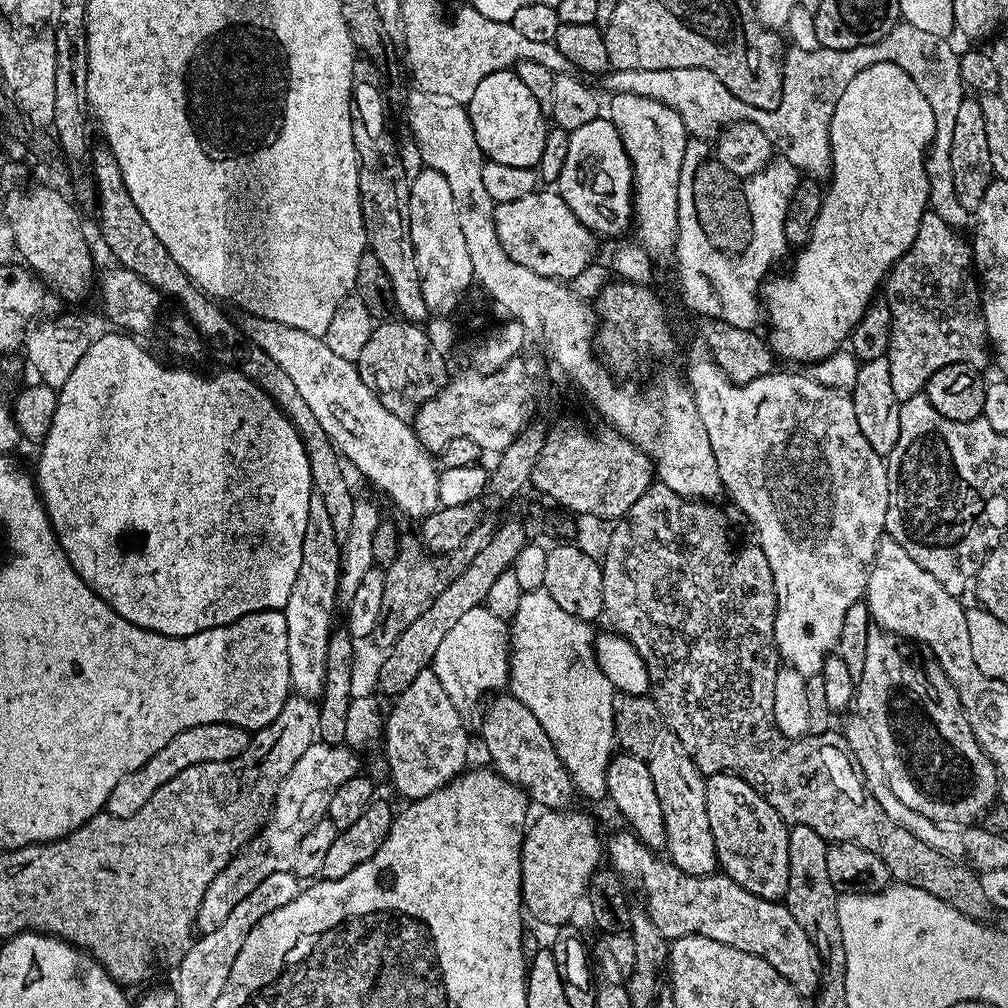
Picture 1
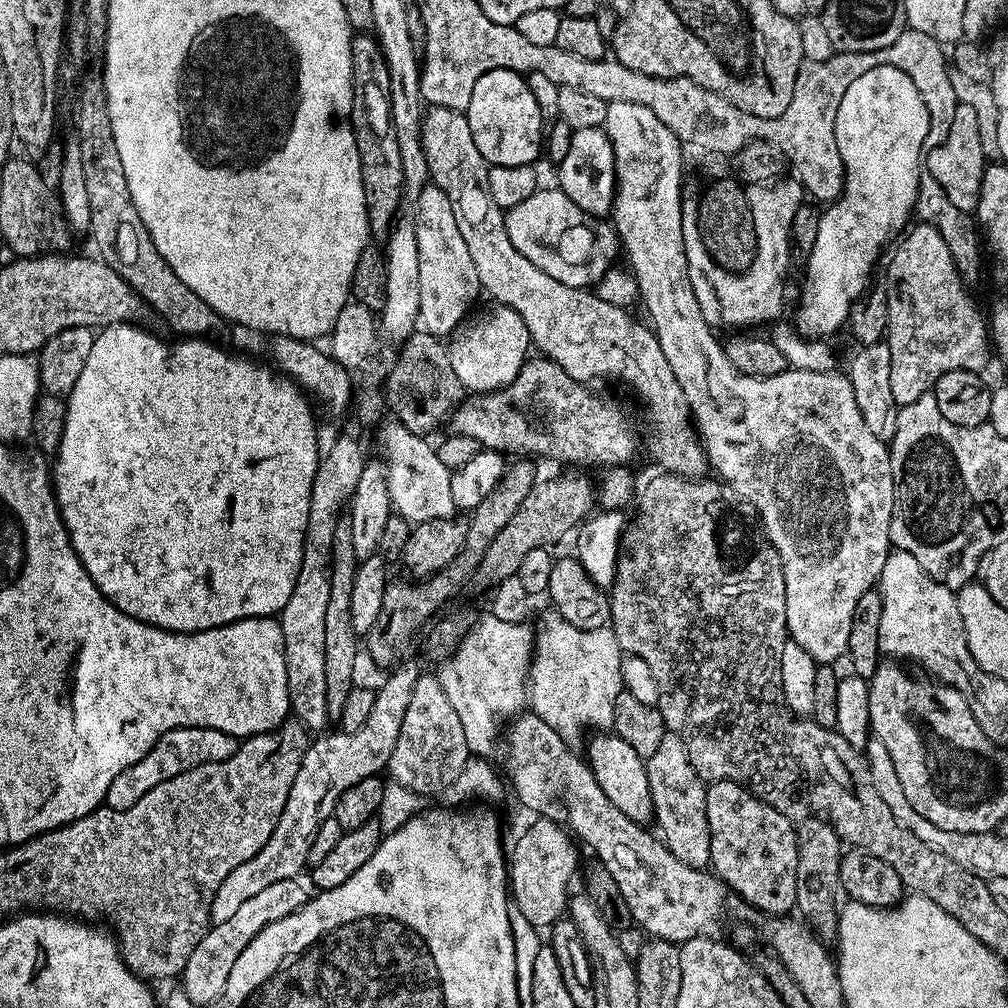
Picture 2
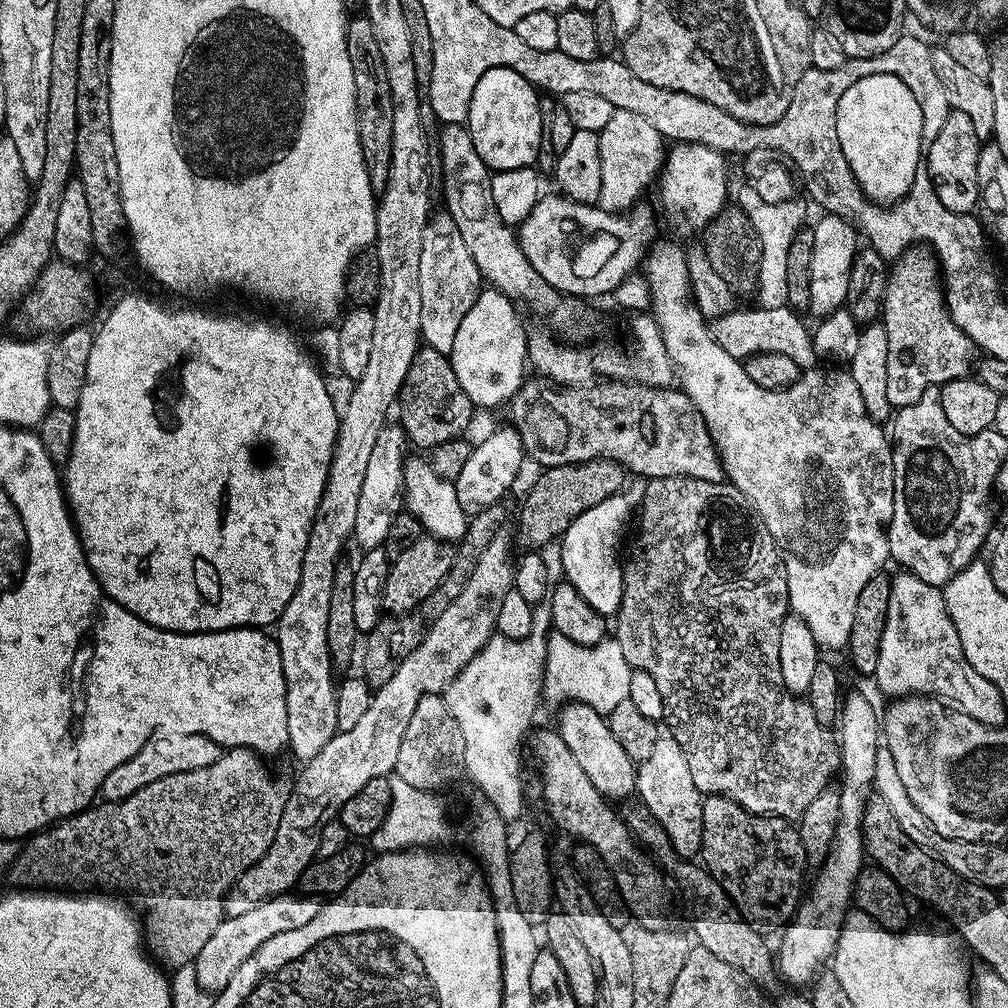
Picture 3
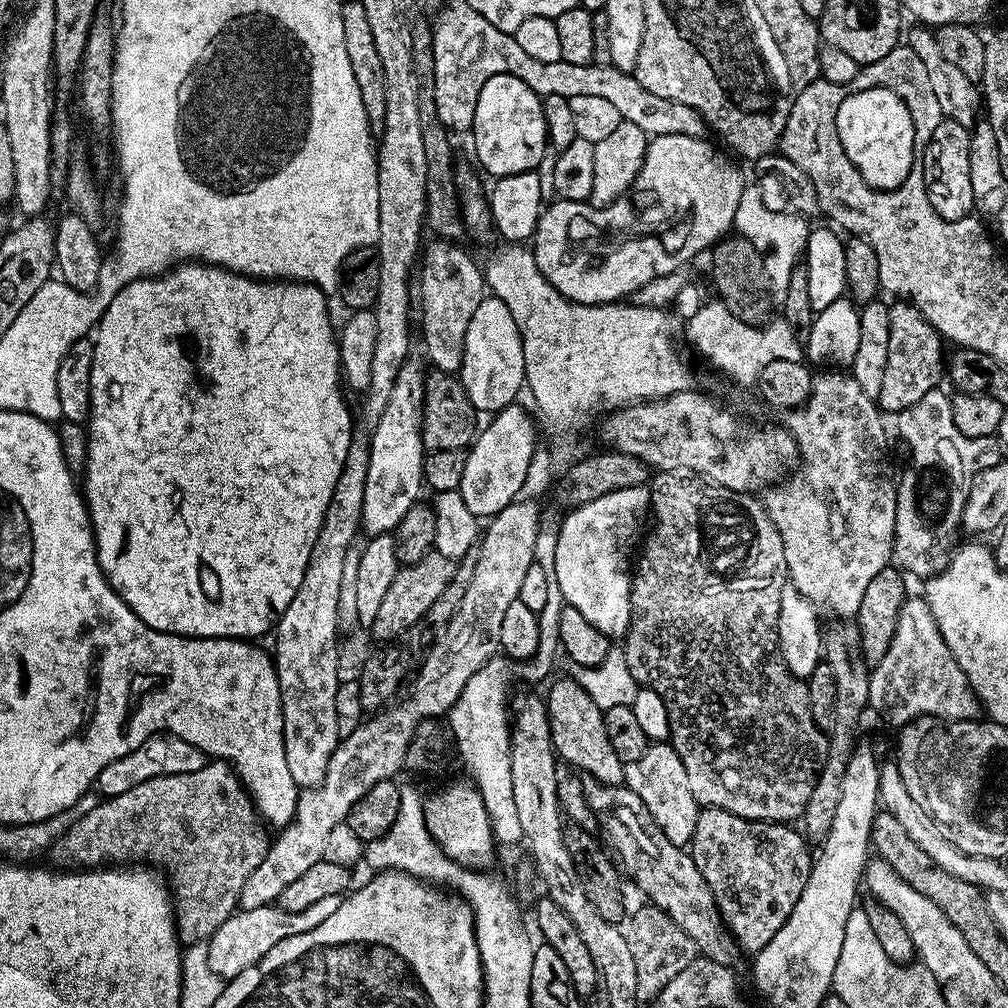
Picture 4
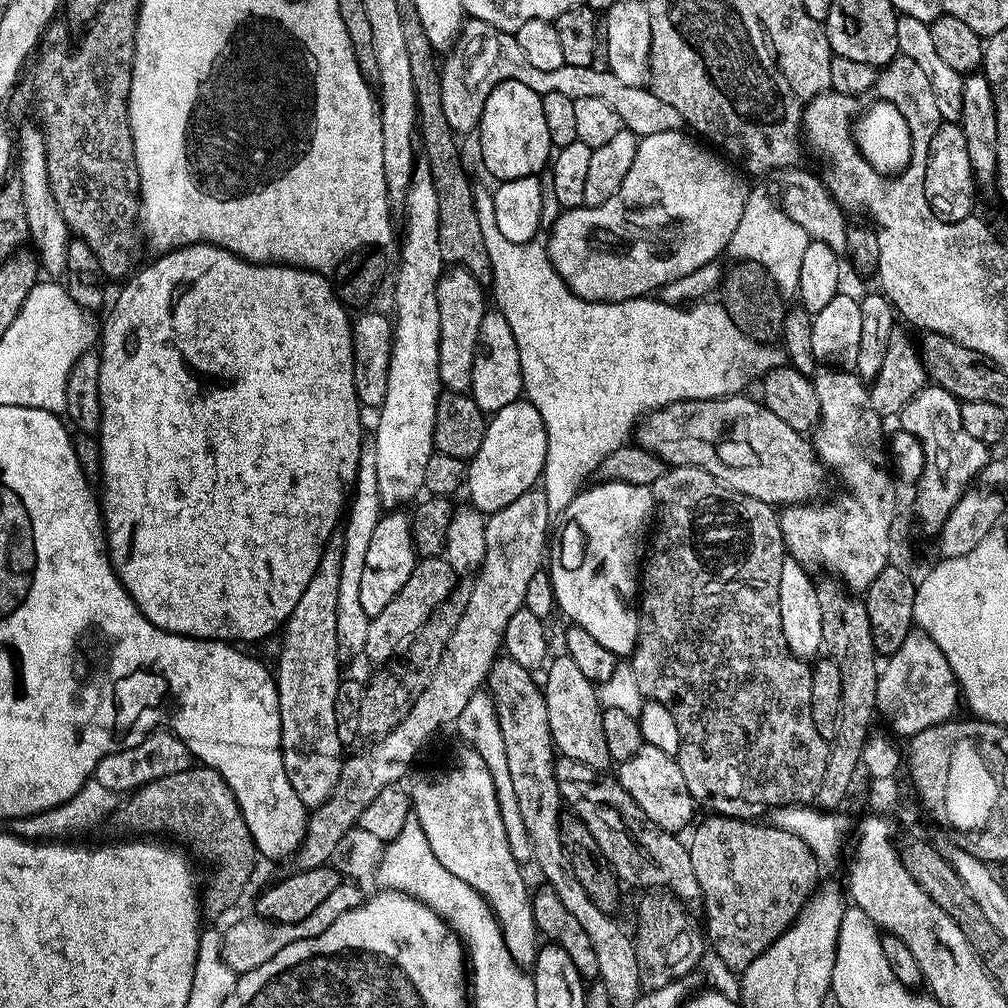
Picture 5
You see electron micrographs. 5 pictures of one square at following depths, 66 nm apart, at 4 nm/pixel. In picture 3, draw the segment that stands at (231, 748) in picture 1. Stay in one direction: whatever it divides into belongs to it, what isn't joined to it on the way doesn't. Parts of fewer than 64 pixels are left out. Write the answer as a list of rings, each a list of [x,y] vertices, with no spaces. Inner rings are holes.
[[[156,732],[142,746],[142,750],[134,754],[134,758],[122,762],[122,766],[106,774],[106,782],[102,782],[99,795],[108,802],[125,800],[130,798],[130,794],[142,790],[142,786],[158,782],[158,778],[166,778],[170,774],[182,774],[186,770],[202,770],[206,766],[214,766],[214,762],[218,762],[221,754],[220,744],[214,742],[208,735]]]

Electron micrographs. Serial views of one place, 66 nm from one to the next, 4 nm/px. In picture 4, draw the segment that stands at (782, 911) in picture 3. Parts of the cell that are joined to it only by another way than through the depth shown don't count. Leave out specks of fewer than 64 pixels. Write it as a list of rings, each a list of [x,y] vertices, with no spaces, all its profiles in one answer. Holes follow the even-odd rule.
[[[701,807],[698,814],[698,826],[694,826],[694,838],[690,845],[694,866],[702,870],[702,878],[706,878],[706,886],[710,886],[714,894],[720,917],[737,945],[749,954],[760,952],[781,930],[810,877],[814,856],[812,852],[808,853],[809,841],[797,829],[796,832],[784,822],[747,820],[721,808]]]

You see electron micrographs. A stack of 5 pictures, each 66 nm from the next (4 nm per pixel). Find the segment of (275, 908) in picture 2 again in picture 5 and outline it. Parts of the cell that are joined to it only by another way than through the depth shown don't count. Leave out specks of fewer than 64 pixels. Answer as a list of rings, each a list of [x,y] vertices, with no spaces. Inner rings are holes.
[[[342,882],[326,897],[326,902],[322,902],[322,906],[316,907],[307,918],[302,918],[302,922],[275,924],[274,921],[262,920],[255,914],[249,915],[249,920],[234,921],[228,929],[226,927],[223,929],[220,957],[224,959],[226,966],[230,966],[230,970],[234,970],[237,974],[254,970],[258,966],[262,966],[262,962],[270,962],[270,958],[274,958],[274,954],[278,954],[278,950],[286,950],[286,946],[290,946],[290,942],[298,942],[322,934],[335,920],[342,918],[342,914],[358,907],[362,903],[362,895],[360,896],[360,892],[356,888],[359,887],[355,883]]]

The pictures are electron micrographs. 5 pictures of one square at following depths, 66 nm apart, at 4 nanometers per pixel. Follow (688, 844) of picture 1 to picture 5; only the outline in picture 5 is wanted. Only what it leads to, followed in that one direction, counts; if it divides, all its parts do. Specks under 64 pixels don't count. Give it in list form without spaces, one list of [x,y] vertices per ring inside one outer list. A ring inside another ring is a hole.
[[[644,743],[636,756],[619,761],[617,768],[620,769],[614,772],[615,779],[620,781],[626,794],[632,796],[650,822],[673,834],[683,833],[683,828],[687,829],[693,823],[694,801],[690,790],[686,790],[686,778],[682,778],[682,770],[676,765],[675,759],[662,754],[658,746]]]

